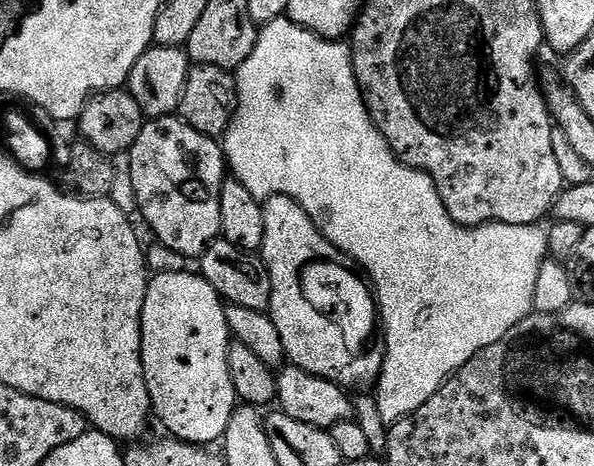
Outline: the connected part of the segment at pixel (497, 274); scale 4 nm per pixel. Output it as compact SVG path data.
M289 16L277 17L275 21L269 21L267 25L261 26L256 47L252 51L252 55L248 55L246 62L236 70L236 80L238 83L238 105L234 109L234 118L230 120L230 126L226 128L226 136L220 141L229 172L240 183L244 183L244 187L248 187L248 191L252 191L252 195L256 195L259 199L279 195L292 198L299 210L305 216L306 213L310 216L309 224L311 226L314 224L340 252L347 253L355 261L353 264L368 278L376 298L380 329L384 334L386 346L386 358L382 364L382 373L376 382L376 396L380 407L380 416L384 418L384 423L387 427L395 425L400 419L412 415L412 411L424 407L424 403L428 403L428 399L432 399L432 395L436 395L442 382L453 377L457 369L464 367L464 363L468 363L468 359L472 359L472 355L484 351L484 347L492 347L492 343L496 343L496 339L504 339L504 335L508 335L508 331L512 331L512 327L516 327L516 323L520 323L534 312L536 275L540 273L540 267L548 259L547 230L541 224L491 223L473 227L457 225L448 215L448 211L436 191L434 180L424 171L403 163L388 147L384 135L378 130L369 111L366 110L362 92L354 78L354 60L350 54L350 46L341 40L327 41L326 38L317 37L316 34L294 24Z

